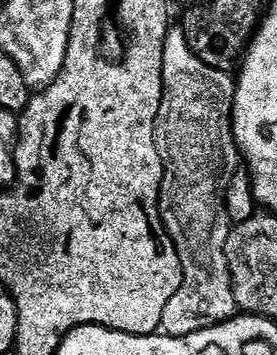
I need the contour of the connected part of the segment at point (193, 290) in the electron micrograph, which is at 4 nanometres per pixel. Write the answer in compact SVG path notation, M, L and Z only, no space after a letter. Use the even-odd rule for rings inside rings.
M168 28L163 56L163 94L155 120L155 146L163 164L163 178L159 184L159 216L162 228L165 233L167 228L171 236L168 237L170 244L177 247L183 268L183 282L177 295L173 295L173 299L165 303L165 311L161 311L159 328L168 337L193 335L202 329L220 325L222 321L230 321L237 313L225 255L225 243L231 233L232 222L221 196L221 179L219 183L219 172L223 169L223 148L227 141L229 145L229 134L232 132L231 107L235 104L236 84L234 76L201 63L201 59L193 55L182 28Z

